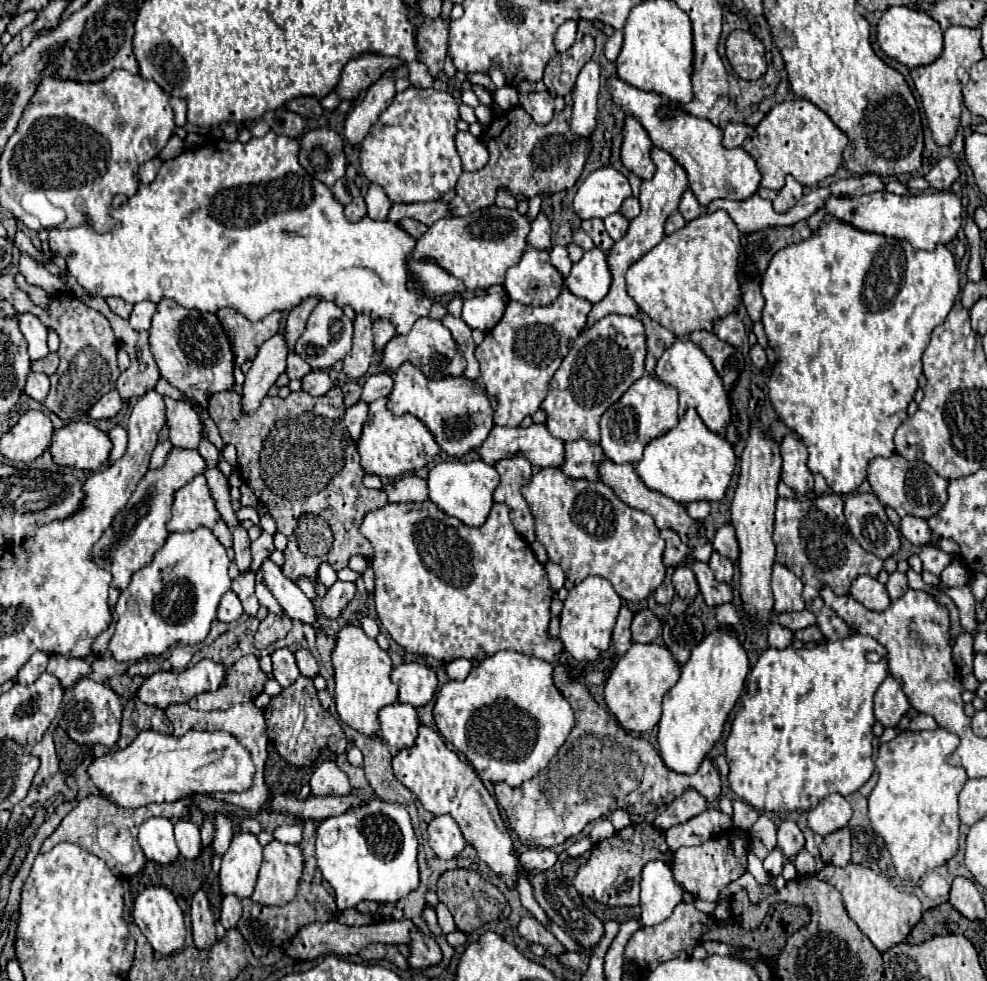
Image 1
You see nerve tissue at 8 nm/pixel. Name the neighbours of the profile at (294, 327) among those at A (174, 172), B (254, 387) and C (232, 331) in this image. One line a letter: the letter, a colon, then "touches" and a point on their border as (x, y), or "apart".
A: touches (301, 302)
B: touches (285, 341)
C: touches (282, 322)

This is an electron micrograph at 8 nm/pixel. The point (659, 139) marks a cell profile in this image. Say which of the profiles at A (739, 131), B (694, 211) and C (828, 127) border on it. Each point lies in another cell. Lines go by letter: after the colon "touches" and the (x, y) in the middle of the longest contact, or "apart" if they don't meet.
A: touches (727, 146)
B: touches (695, 197)
C: touches (754, 162)

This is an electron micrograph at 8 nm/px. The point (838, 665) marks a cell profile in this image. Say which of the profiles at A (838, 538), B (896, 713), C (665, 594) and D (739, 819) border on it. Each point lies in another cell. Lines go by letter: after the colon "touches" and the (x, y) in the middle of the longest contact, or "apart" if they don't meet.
A: touches (838, 639)
B: touches (874, 696)
C: apart
D: touches (748, 804)

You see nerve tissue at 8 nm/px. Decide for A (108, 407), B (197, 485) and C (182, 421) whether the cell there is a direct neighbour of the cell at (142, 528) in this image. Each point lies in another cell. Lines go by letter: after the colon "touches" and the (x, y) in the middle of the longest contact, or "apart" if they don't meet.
A: apart
B: touches (173, 499)
C: touches (185, 447)

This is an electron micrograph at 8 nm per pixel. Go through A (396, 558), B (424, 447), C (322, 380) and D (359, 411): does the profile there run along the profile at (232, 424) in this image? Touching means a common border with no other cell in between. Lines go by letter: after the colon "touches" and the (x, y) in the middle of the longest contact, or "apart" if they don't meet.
A: touches (362, 533)
B: touches (359, 458)
C: touches (316, 395)
D: touches (346, 429)

